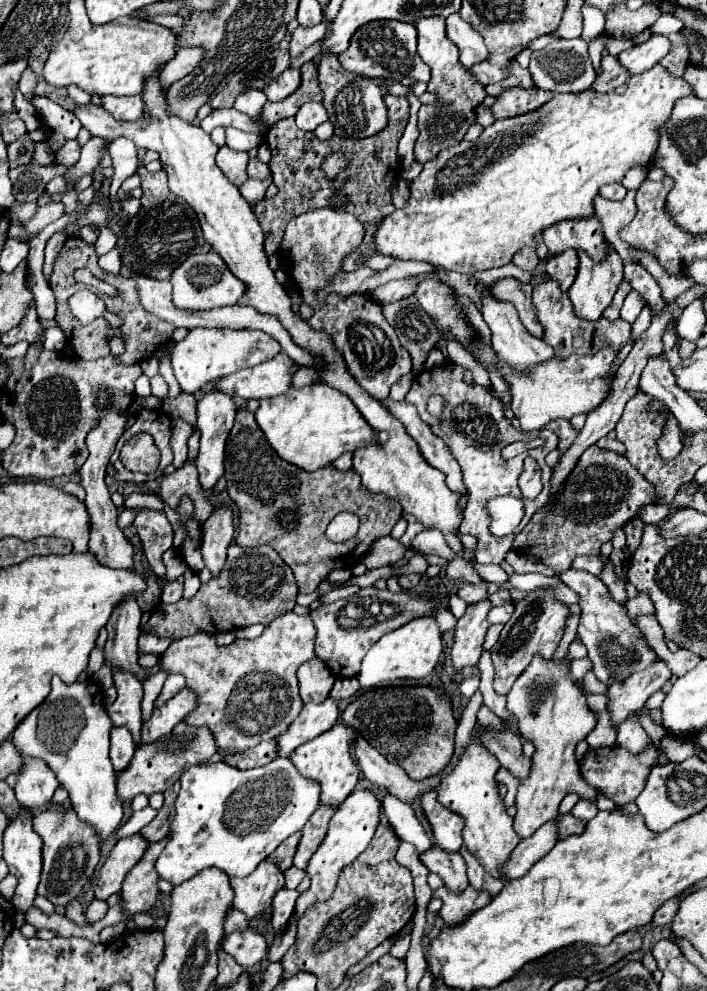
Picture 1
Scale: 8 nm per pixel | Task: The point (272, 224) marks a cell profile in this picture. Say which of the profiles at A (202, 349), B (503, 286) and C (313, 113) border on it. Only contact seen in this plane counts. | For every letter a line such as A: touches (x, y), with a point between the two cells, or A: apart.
A: apart
B: apart
C: touches (299, 127)

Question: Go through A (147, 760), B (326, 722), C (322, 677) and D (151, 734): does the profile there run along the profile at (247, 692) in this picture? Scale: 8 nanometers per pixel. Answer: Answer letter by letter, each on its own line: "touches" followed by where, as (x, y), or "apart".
A: touches (207, 728)
B: touches (290, 723)
C: touches (297, 677)
D: touches (195, 696)

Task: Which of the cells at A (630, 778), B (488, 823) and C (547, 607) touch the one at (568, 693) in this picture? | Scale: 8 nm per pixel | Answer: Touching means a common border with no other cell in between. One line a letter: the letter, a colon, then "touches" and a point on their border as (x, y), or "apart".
A: touches (585, 779)
B: touches (514, 829)
C: touches (526, 668)

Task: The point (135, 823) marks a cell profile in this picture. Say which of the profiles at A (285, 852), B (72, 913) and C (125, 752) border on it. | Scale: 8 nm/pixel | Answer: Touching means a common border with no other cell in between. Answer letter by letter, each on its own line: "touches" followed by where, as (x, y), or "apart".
A: apart
B: apart
C: apart

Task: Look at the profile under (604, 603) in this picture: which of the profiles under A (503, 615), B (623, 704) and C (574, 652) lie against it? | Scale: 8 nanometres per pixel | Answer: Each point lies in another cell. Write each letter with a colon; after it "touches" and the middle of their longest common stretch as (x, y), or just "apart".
A: apart
B: touches (634, 672)
C: touches (584, 646)

